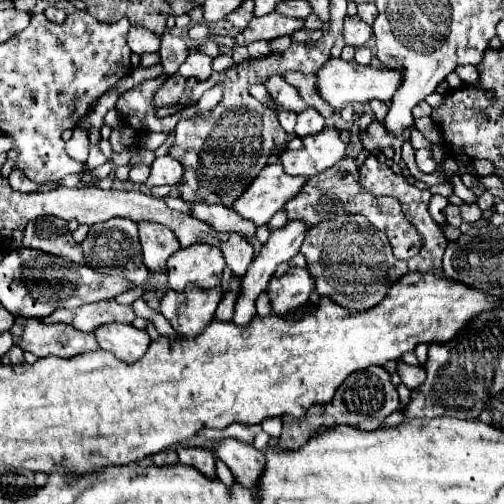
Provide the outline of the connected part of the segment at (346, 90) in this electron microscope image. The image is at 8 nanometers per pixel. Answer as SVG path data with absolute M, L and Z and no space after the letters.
M331 58L317 72L317 90L321 98L331 104L335 110L341 110L345 104L369 102L373 98L391 100L395 90L399 88L401 74L393 70L375 70L373 66L361 66L357 62L345 62L343 58Z

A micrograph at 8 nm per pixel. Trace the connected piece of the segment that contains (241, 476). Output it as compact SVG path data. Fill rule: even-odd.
M223 438L215 446L215 456L223 460L233 476L247 488L253 488L257 484L265 466L265 454L253 444L245 444L237 438Z

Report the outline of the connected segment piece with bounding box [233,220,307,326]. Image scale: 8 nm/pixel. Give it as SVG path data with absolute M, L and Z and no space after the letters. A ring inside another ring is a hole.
M289 220L283 228L277 228L277 230L271 230L271 236L267 240L267 244L261 248L259 256L251 262L247 274L243 276L243 286L241 286L241 296L237 298L237 306L235 306L235 316L233 316L233 322L237 326L247 326L251 322L251 318L255 316L255 300L257 296L267 288L275 268L281 264L281 262L287 262L291 260L301 244L303 244L303 238L305 238L305 232L307 232L307 224L301 224L301 220Z

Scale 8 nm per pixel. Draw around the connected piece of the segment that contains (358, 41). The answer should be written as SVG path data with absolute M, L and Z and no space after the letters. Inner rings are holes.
M345 16L345 24L343 24L343 38L349 46L363 46L369 42L373 30L371 26L367 26L363 20L359 20L357 16L351 18L351 16Z

